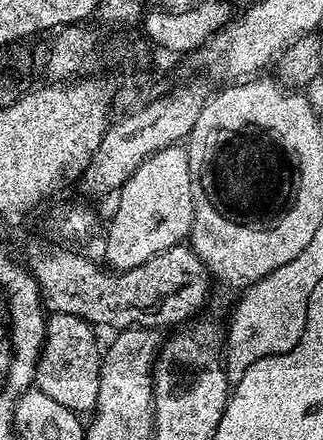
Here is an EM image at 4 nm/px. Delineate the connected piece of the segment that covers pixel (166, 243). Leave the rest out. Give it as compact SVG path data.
M180 143L168 145L165 149L159 149L157 153L147 157L118 191L116 199L116 210L112 213L112 222L108 225L108 238L104 241L104 257L113 270L133 269L146 263L146 259L181 244L192 232L192 216L194 215L187 148Z

